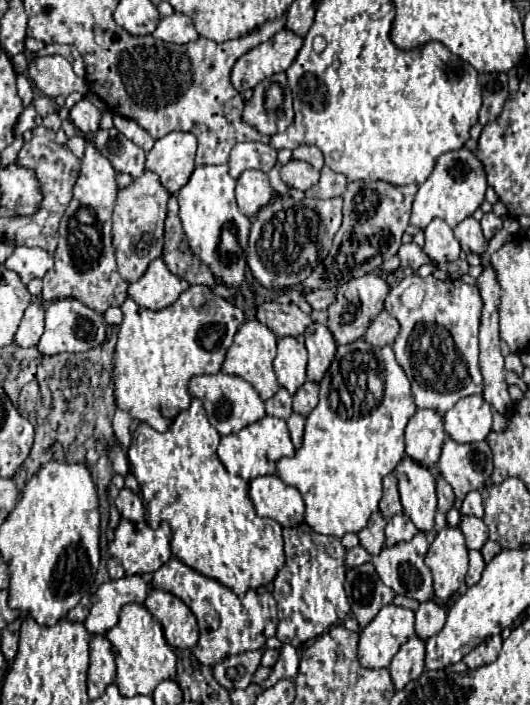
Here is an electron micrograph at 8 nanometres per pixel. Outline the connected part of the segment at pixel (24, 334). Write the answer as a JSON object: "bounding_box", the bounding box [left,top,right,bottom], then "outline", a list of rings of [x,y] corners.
{"bounding_box":[15,301,45,347],"outline":[[[31,301],[31,305],[27,307],[23,321],[15,333],[15,343],[19,343],[21,347],[33,347],[39,343],[39,337],[43,335],[43,315],[45,309],[39,301]]]}

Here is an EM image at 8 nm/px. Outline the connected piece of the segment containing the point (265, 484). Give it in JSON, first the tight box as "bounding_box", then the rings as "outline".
{"bounding_box":[249,475,305,527],"outline":[[[263,475],[249,483],[249,497],[259,517],[271,517],[281,527],[297,527],[305,519],[305,503],[295,487],[287,487],[277,475]]]}

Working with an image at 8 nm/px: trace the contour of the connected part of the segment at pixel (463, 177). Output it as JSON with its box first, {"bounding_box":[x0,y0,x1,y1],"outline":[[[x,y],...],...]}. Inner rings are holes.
{"bounding_box":[411,149,487,229],"outline":[[[459,149],[459,151],[449,151],[443,153],[429,179],[419,185],[419,191],[413,201],[413,213],[411,213],[411,223],[419,229],[425,229],[435,217],[443,219],[449,227],[457,227],[463,219],[471,217],[477,207],[485,201],[485,189],[487,189],[487,175],[483,169],[483,163],[469,151],[469,149]]]}

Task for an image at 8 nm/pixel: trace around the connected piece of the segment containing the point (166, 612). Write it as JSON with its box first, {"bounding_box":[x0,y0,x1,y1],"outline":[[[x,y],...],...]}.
{"bounding_box":[145,589,199,647],"outline":[[[149,589],[145,607],[161,623],[163,635],[171,647],[193,647],[199,639],[199,629],[191,609],[175,595],[163,589]]]}

